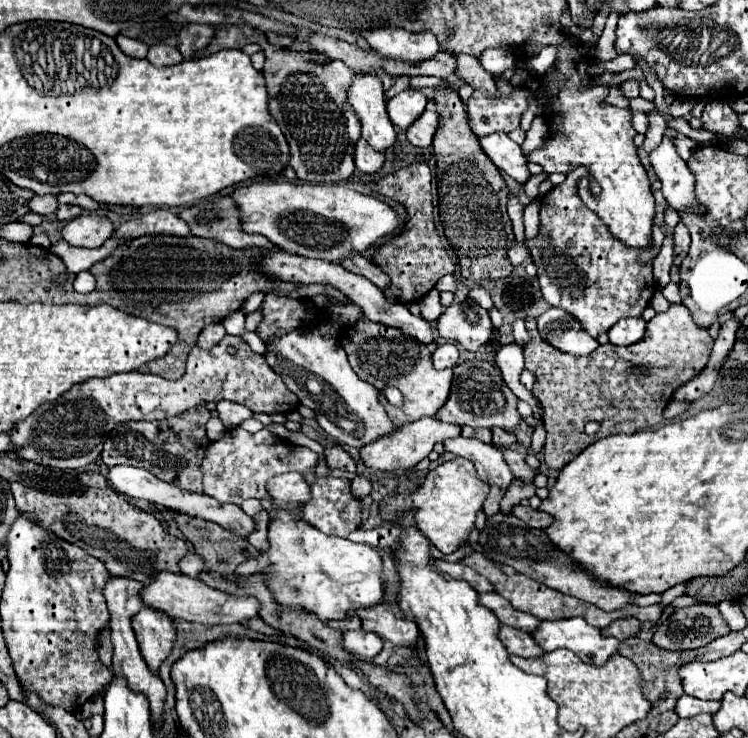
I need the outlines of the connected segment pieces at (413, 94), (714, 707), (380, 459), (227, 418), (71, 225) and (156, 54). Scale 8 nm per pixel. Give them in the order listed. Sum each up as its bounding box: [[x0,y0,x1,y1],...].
[[388,89,428,129],[676,695,720,717],[360,417,462,473],[216,401,254,429],[62,213,114,247],[146,44,182,67]]

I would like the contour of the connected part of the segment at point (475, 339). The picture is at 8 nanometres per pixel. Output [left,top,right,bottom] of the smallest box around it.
[438,299,494,351]

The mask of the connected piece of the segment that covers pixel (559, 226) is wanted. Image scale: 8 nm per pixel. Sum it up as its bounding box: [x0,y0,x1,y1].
[526,167,658,337]

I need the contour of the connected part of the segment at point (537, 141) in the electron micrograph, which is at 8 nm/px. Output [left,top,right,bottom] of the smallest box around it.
[521,117,548,155]

